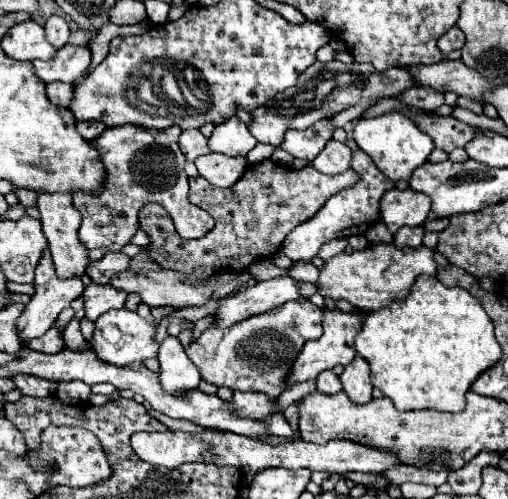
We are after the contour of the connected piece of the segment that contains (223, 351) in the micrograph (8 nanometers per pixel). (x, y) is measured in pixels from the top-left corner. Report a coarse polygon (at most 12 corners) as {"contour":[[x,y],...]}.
{"contour":[[291,300],[185,352],[207,384],[277,398],[323,310]]}

